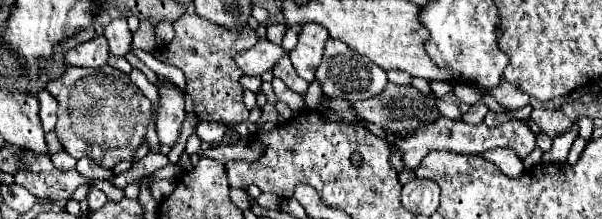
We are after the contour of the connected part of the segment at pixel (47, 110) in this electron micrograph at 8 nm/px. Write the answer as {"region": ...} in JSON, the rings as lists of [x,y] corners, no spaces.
{"region":[[[40,91],[38,101],[40,101],[40,119],[44,125],[44,131],[50,133],[54,131],[54,125],[56,125],[56,99],[50,97],[48,91]]]}

